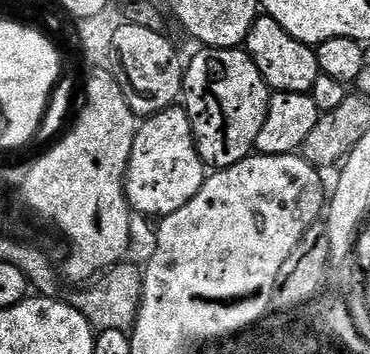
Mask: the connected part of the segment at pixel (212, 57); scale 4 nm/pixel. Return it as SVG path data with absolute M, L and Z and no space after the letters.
M201 47L198 50L198 53L190 61L188 58L185 65L183 108L193 128L193 138L201 160L214 170L226 169L254 152L259 139L259 131L263 131L263 119L267 119L271 90L265 84L259 67L255 67L255 63L249 58L244 48L211 49Z

